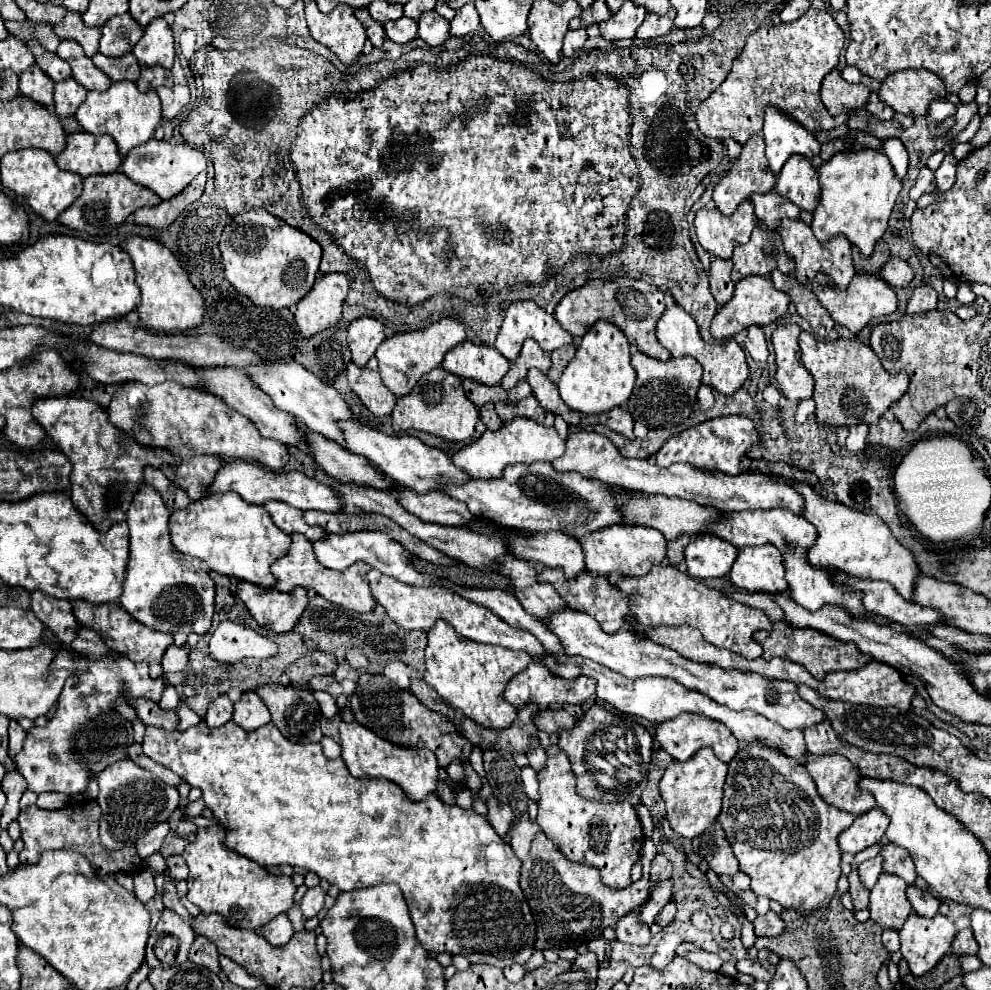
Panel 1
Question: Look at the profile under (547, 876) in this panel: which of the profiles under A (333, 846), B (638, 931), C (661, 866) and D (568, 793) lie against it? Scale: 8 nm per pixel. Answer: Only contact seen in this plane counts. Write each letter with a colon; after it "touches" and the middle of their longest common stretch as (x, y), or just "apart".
A: touches (523, 891)
B: touches (626, 914)
C: touches (651, 868)
D: touches (579, 861)

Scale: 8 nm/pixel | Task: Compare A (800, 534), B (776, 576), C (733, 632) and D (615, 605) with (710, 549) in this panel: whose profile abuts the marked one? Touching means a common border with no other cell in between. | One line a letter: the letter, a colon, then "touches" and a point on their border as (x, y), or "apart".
A: touches (725, 540)
B: touches (734, 562)
C: touches (691, 576)
D: apart

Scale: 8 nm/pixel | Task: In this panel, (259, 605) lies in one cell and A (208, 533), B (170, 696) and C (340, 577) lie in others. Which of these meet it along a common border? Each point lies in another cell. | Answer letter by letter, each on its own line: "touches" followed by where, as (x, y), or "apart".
A: touches (255, 583)
B: apart
C: touches (290, 590)

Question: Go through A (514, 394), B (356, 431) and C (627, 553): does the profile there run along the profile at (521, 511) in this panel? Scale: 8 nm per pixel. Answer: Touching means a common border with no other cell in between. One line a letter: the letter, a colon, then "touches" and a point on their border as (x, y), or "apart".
A: apart
B: touches (454, 483)
C: touches (599, 529)

